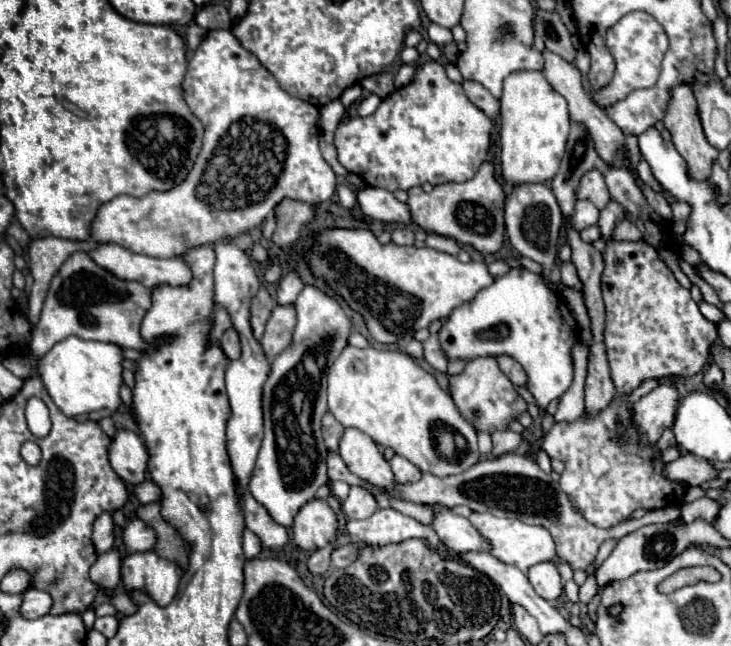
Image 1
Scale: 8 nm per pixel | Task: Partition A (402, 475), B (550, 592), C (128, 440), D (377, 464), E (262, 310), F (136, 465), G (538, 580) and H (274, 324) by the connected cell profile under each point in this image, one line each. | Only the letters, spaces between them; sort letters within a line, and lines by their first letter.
A
B G
C F
D
E
H

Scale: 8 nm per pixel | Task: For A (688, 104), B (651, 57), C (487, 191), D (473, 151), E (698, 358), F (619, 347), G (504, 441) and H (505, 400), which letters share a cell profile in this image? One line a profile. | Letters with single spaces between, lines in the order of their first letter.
A
B
C
D
E F
G
H

